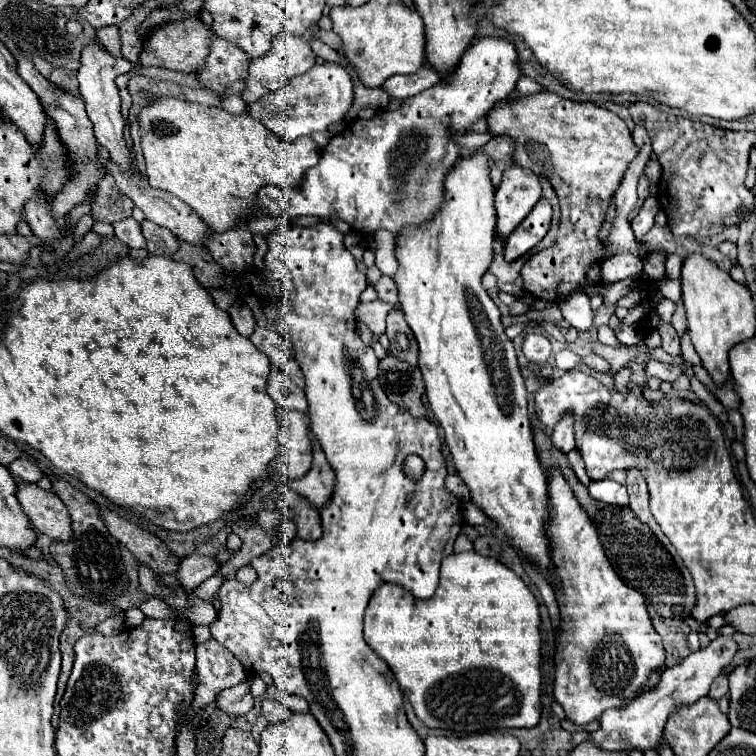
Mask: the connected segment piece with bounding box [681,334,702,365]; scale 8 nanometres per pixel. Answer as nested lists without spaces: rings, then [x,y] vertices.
[[[687,334],[681,338],[681,353],[685,363],[702,365],[701,358],[699,358],[699,354],[695,352],[695,348],[693,348],[693,344],[691,344],[691,340],[689,340]]]

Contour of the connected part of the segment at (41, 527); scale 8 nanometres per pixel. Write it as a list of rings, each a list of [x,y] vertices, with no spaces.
[[[17,482],[17,500],[35,530],[53,540],[69,540],[71,518],[59,496],[31,482]]]

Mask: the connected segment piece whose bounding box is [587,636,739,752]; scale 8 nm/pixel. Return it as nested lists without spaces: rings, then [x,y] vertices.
[[[721,636],[721,638],[715,638],[713,642],[709,642],[707,648],[701,648],[701,650],[689,654],[681,664],[677,664],[673,668],[663,668],[659,672],[659,682],[651,690],[639,694],[625,708],[605,710],[599,730],[589,732],[587,740],[605,752],[657,750],[657,744],[665,732],[665,724],[675,714],[675,710],[691,706],[699,698],[707,696],[713,680],[721,672],[725,672],[727,666],[731,666],[737,652],[739,652],[739,646],[735,644],[735,640],[729,636]]]

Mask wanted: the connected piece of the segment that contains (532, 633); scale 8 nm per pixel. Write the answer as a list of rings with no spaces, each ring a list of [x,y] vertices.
[[[461,552],[461,554],[449,554],[441,562],[441,580],[435,590],[435,594],[427,600],[417,600],[409,590],[405,590],[399,584],[385,582],[381,584],[373,598],[369,600],[367,612],[365,612],[365,642],[373,646],[373,652],[387,662],[391,668],[395,680],[399,682],[401,692],[409,698],[413,704],[413,710],[417,718],[429,726],[429,728],[441,728],[441,730],[453,730],[461,734],[473,734],[473,732],[489,732],[491,728],[533,728],[537,726],[541,718],[541,616],[539,616],[539,604],[531,590],[525,586],[525,582],[505,564],[491,556],[481,556],[477,552]]]

